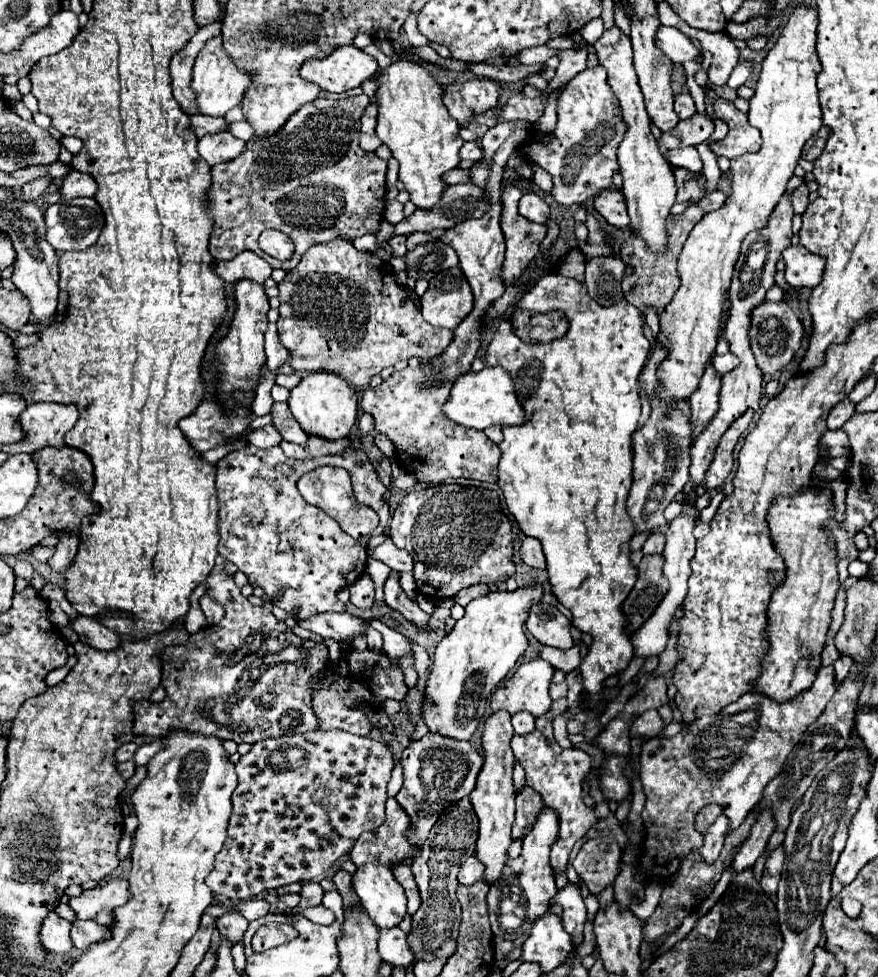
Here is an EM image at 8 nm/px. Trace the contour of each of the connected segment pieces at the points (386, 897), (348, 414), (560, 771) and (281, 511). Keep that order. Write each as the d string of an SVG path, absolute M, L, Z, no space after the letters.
M387 799L387 811L385 811L385 821L379 829L363 833L359 841L355 843L353 851L349 853L349 859L357 865L357 873L353 875L353 885L355 893L361 899L361 905L369 913L369 917L375 921L379 929L391 929L401 923L401 919L407 915L407 901L405 901L405 891L403 887L395 881L391 873L391 863L393 861L407 861L413 853L413 845L405 839L405 829L409 827L411 819L409 815L401 809L401 805L395 799Z
M317 371L317 373L305 375L297 383L297 387L291 389L287 403L289 403L293 417L299 421L299 425L303 427L305 433L315 433L327 441L347 437L349 429L357 421L357 411L359 411L357 391L347 381L343 381L339 375L327 373L327 371Z
M537 729L527 733L527 735L515 735L511 739L511 747L513 747L515 759L525 769L527 785L533 787L543 797L545 807L553 809L559 817L559 835L557 835L557 841L551 847L551 869L553 869L553 875L565 873L573 843L577 839L581 839L597 823L595 811L591 807L587 807L581 799L583 779L591 769L591 759L581 749L565 749L559 755L553 753L551 747L547 745L545 735Z
M247 445L225 455L217 463L219 555L237 565L239 571L249 577L249 585L265 589L269 597L283 593L275 605L299 619L327 611L345 611L345 603L337 599L337 591L357 581L367 567L369 537L349 537L335 519L319 507L309 505L297 491L299 477L321 465L347 469L355 499L379 515L379 525L373 533L385 533L389 505L385 505L381 497L387 487L379 481L379 475L363 449L351 447L341 455L297 461L283 455L281 447L259 449Z

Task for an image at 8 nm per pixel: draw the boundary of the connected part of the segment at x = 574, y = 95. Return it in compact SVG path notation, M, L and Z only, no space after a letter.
M599 65L595 69L585 69L577 73L559 93L557 99L557 125L551 133L537 133L535 129L529 133L525 143L521 145L521 151L527 153L527 161L539 165L553 177L553 199L557 203L585 203L587 199L597 197L603 189L613 187L613 175L619 171L617 165L617 147L623 139L625 125L619 113L619 99L607 85L607 73Z

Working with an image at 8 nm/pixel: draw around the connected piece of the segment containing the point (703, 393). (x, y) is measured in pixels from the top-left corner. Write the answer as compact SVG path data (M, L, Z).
M707 361L707 369L699 381L699 389L689 397L693 437L697 437L707 427L711 417L717 413L719 389L721 389L721 377L719 373L715 373L715 367L711 367L711 361Z

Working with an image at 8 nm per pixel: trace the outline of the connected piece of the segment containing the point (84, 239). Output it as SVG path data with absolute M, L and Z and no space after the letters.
M81 197L49 205L45 223L45 237L57 251L83 251L97 241L105 221L95 199Z

